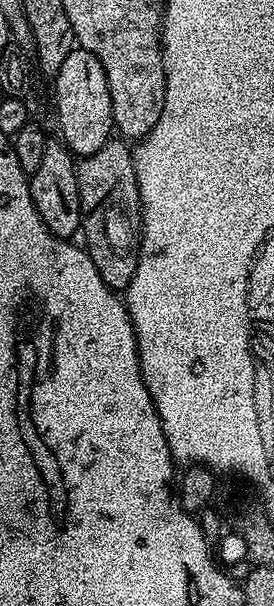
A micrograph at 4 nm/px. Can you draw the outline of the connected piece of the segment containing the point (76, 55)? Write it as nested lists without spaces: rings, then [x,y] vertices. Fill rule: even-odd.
[[[73,49],[62,61],[62,69],[54,76],[56,83],[56,115],[60,118],[63,142],[73,156],[83,157],[98,153],[114,135],[112,98],[106,73],[94,53]]]

